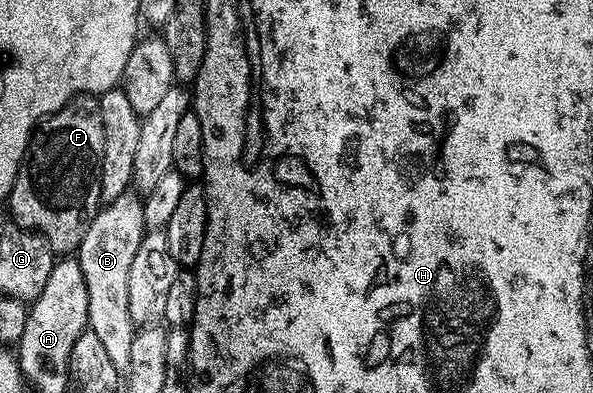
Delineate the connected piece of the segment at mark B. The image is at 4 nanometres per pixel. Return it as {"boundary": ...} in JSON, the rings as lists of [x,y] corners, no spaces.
{"boundary":[[[128,192],[117,200],[104,203],[97,215],[89,219],[87,232],[75,252],[79,268],[83,270],[83,281],[87,284],[88,329],[99,336],[111,364],[119,372],[128,370],[131,364],[131,340],[135,327],[131,320],[131,307],[127,297],[127,279],[135,251],[143,240],[146,228],[143,224],[143,201],[136,193]]]}

